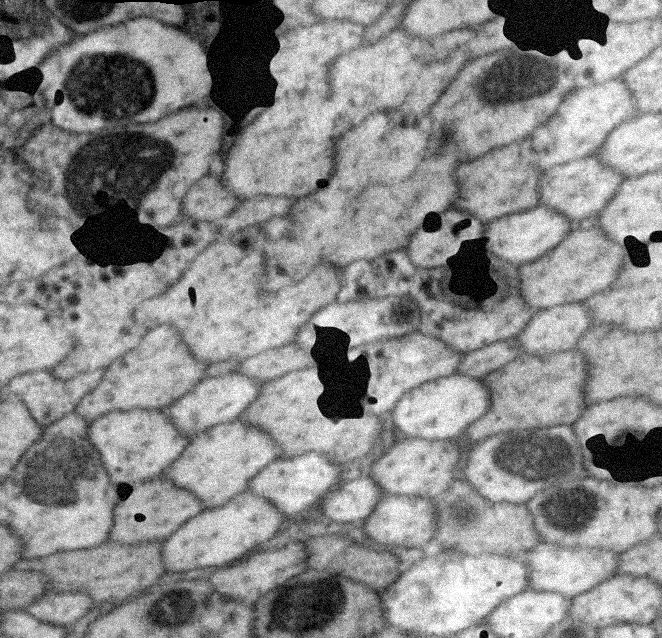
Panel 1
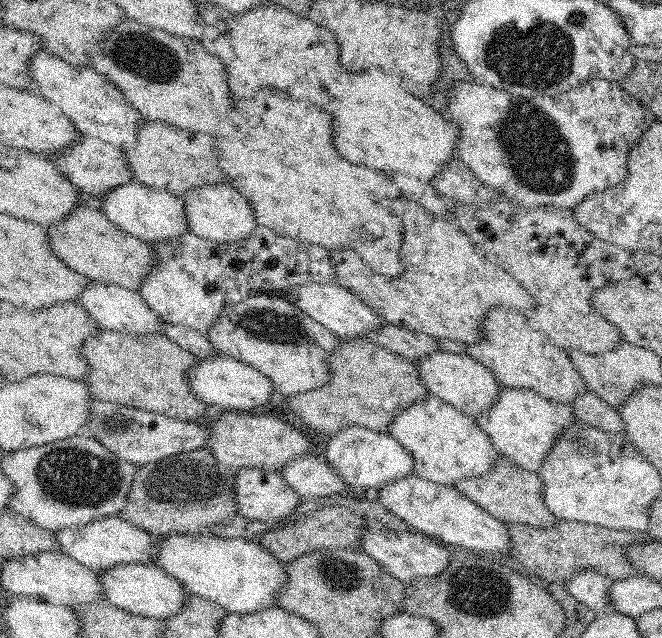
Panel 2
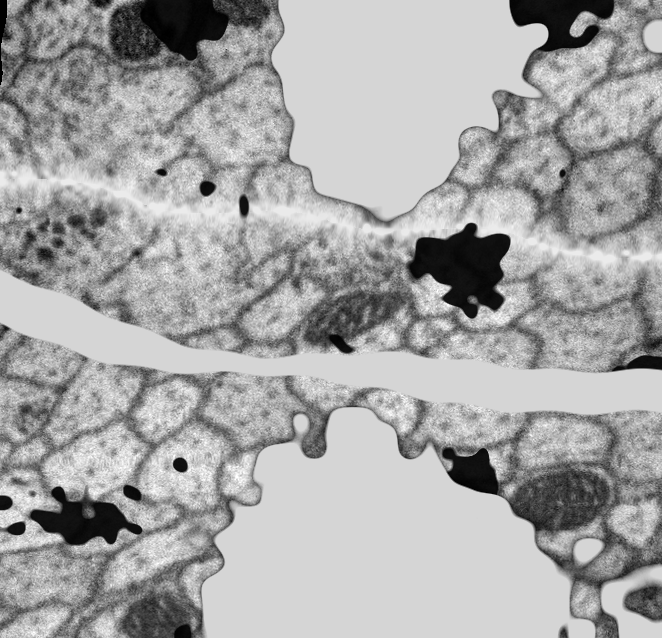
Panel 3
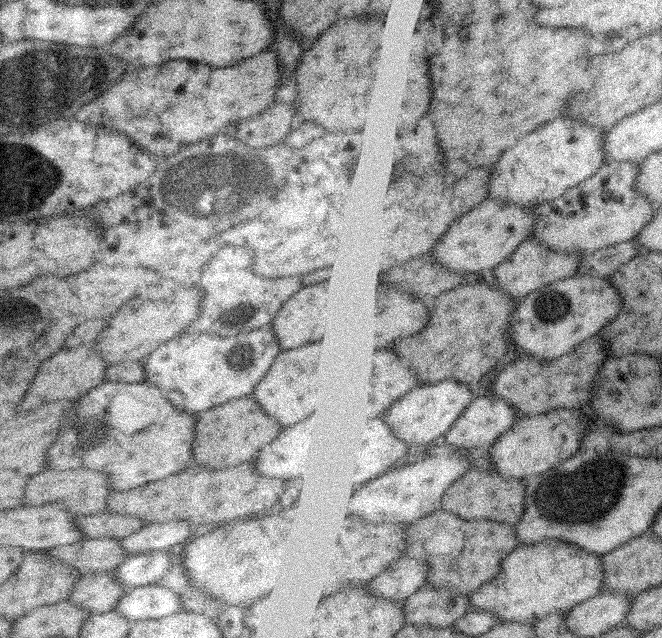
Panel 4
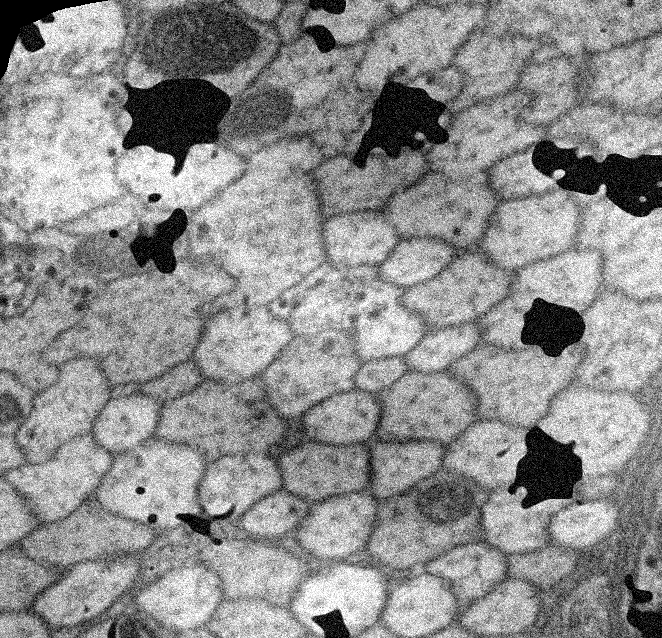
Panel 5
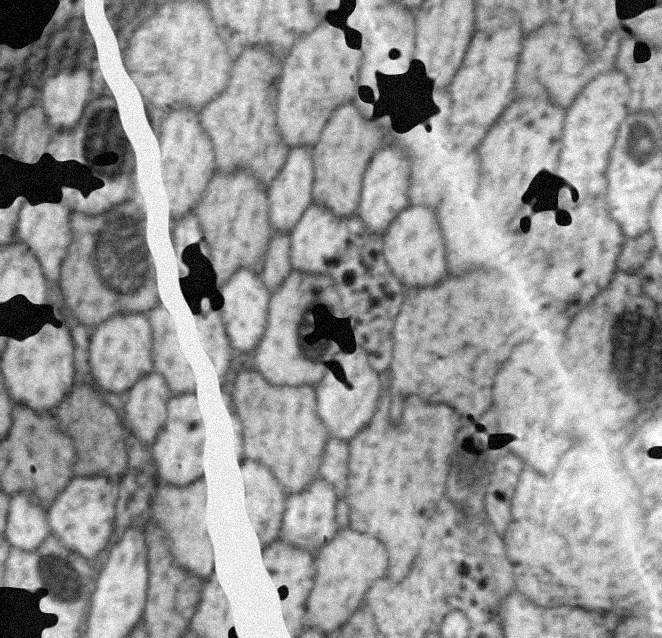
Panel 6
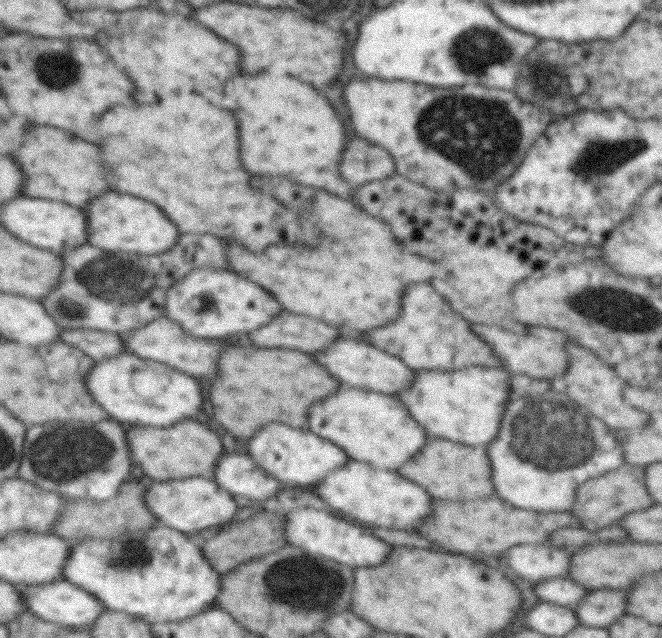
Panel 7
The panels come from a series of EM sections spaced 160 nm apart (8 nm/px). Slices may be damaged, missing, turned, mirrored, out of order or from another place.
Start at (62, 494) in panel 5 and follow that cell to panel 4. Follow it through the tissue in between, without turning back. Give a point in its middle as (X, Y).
(197, 371)

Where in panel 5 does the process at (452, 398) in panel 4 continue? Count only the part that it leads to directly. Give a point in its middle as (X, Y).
(231, 485)

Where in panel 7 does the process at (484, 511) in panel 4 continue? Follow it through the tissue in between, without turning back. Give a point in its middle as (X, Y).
(237, 543)

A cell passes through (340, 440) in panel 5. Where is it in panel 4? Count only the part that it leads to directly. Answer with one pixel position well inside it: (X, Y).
(549, 323)

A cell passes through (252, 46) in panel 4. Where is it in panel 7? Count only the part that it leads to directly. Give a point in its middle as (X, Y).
(434, 38)

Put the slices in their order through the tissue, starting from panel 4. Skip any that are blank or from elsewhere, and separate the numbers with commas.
4, 7, 1, 2, 3, 6, 5

